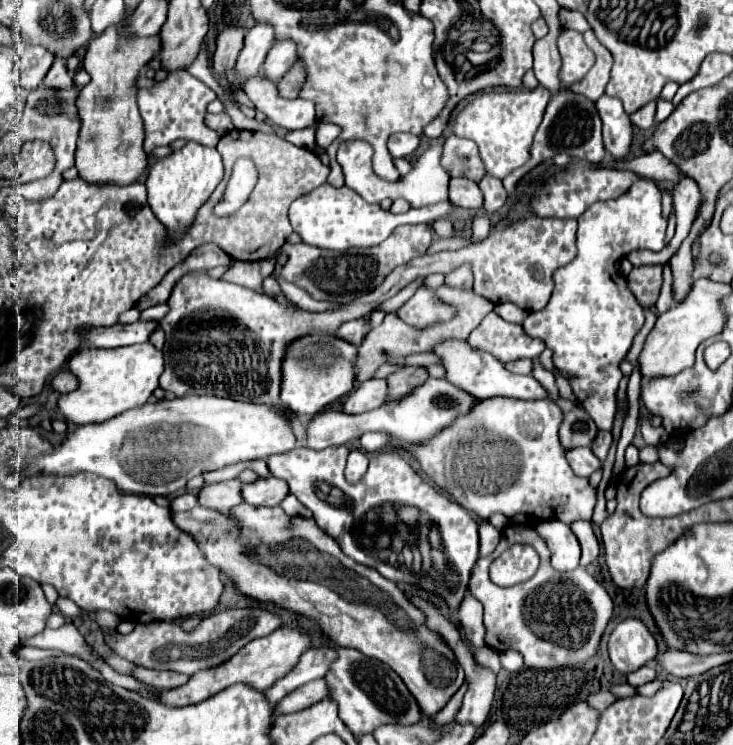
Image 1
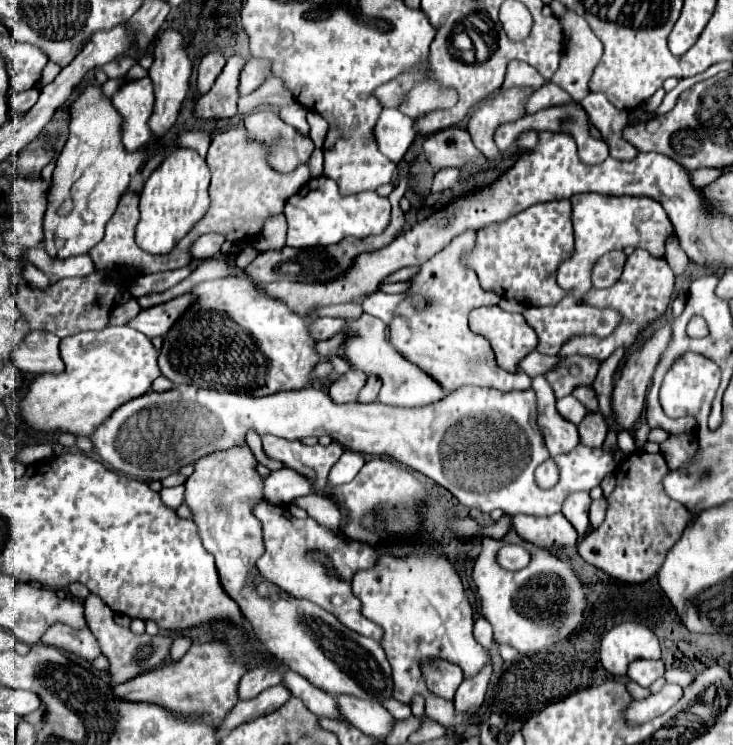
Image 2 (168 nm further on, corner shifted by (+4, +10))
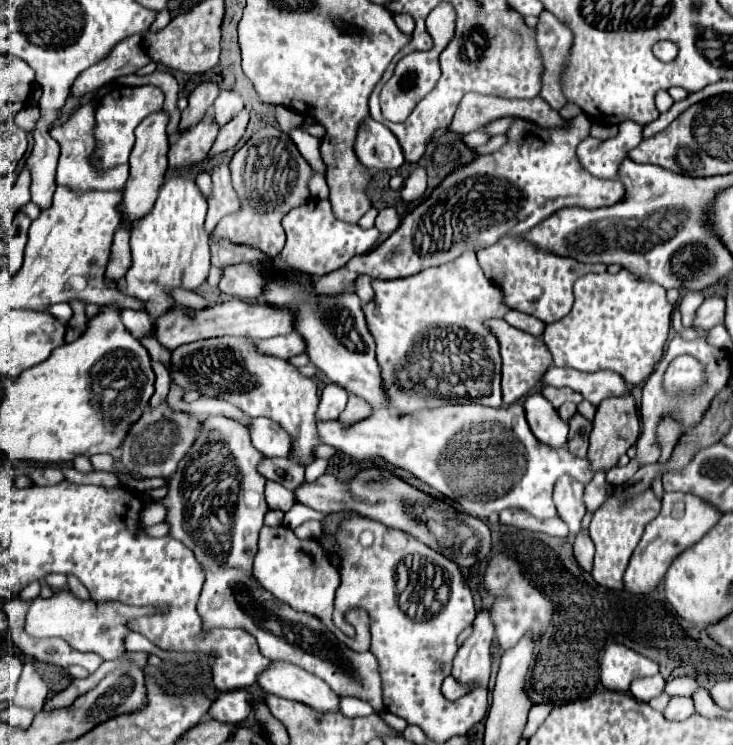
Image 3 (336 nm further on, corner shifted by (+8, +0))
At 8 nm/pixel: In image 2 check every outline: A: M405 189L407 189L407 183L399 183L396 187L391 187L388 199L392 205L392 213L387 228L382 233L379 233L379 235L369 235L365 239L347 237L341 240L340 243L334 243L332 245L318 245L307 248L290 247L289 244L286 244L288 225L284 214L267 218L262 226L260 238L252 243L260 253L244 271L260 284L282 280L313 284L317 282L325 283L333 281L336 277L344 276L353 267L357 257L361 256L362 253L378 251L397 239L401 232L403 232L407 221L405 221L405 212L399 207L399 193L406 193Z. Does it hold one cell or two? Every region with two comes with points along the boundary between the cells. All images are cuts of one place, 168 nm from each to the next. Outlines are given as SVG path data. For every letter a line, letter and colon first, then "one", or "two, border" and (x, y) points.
A: two, border (285, 243), (281, 248), (260, 252)

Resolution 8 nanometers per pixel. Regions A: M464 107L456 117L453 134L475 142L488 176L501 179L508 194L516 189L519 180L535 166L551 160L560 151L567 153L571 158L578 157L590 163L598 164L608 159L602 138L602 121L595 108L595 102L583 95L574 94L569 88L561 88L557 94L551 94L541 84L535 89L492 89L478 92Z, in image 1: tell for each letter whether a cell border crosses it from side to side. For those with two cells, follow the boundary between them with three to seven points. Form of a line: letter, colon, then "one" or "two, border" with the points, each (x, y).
A: two, border (552, 94), (528, 148), (527, 160), (501, 179)

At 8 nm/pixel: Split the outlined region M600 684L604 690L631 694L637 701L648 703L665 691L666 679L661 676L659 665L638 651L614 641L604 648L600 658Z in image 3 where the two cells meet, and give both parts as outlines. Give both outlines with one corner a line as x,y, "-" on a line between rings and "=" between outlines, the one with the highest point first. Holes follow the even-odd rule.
618,641
608,644
600,658
600,684
604,690
628,693
634,679
658,674
655,661
=
658,675
642,677
632,681
628,694
631,694
637,701
648,703
665,691
666,679

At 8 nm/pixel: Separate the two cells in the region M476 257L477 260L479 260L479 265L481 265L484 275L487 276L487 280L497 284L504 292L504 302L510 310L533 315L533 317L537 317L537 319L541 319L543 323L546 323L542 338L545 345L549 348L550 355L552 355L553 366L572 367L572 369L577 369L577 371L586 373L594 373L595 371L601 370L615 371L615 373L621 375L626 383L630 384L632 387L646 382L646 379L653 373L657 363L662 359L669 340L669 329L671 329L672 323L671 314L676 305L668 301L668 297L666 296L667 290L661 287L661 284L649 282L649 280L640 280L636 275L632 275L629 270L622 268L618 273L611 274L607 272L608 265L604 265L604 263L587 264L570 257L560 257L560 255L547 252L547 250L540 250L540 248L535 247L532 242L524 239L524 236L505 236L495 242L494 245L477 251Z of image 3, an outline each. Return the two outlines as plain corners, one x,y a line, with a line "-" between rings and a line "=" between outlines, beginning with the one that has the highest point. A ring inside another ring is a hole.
505,236
494,245
476,252
479,265
487,280
497,284
504,292
504,302
510,310
533,315
549,324
568,315
574,304
574,283
588,273
605,273
604,263
587,264
570,257
560,257
547,250
540,250
524,236
=
621,268
616,274
605,273
588,273
588,275
583,275
580,279
577,279
574,283
574,304
571,308
571,312
565,317
555,321
553,323
546,324
545,331
542,335
545,345
549,348
550,355
553,358
553,366
557,367
572,367
572,369
577,369
577,371
583,371
586,373
594,373
595,371
608,370
615,371
618,375
621,375
626,383
630,386
637,386
646,382
646,379
651,376
653,370
657,363
665,352
667,342
669,340
669,329
671,329
672,313
676,305
668,301
666,296
667,290
661,287
661,284
649,282
649,280
640,280
636,275
632,275
629,270

